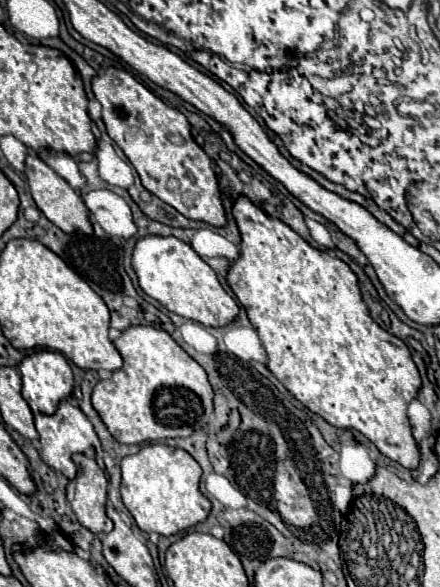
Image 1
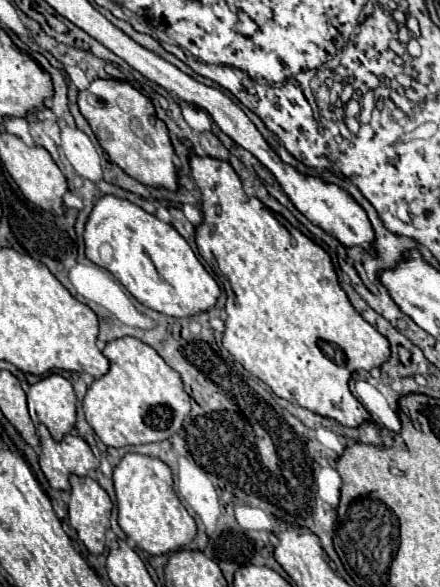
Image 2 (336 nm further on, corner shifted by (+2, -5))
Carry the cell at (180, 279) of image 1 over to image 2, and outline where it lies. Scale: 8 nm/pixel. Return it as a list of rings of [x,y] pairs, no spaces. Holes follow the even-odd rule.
[[[112,195],[102,197],[94,205],[86,223],[84,239],[88,259],[110,271],[130,291],[130,295],[148,309],[170,317],[192,317],[202,311],[210,311],[220,297],[218,283],[196,259],[184,237],[172,225],[130,201],[116,199]],[[156,263],[160,263],[160,269],[166,269],[160,273]]]

